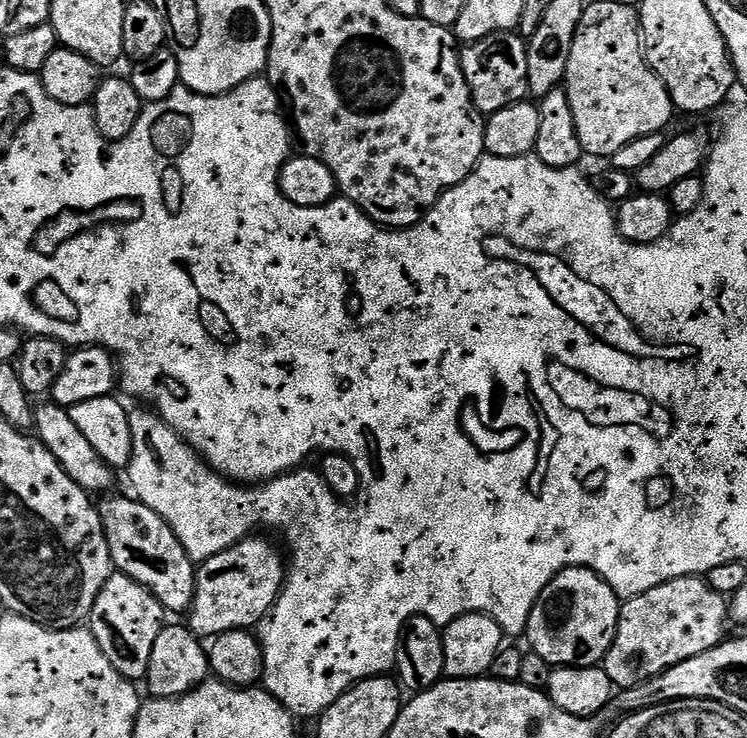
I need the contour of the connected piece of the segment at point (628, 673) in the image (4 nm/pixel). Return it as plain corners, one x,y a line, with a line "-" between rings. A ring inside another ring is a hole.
705,577
674,578
662,586
654,586
654,590
646,590
646,594
638,594
621,603
616,637
604,656
602,667
606,674
610,674
617,689
633,688
670,670
670,666
678,666
678,662
686,662
686,658
694,658
723,644
726,639
724,631
727,628
730,628
729,601
722,594
718,594
718,590
710,587

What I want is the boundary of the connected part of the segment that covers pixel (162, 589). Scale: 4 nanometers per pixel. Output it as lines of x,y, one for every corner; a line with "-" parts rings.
112,496
99,501
100,517
110,546
112,567
117,573
134,578
163,606
165,613
187,613
192,607
196,593
197,565
186,554
180,539
170,530
170,526
150,506
128,496

